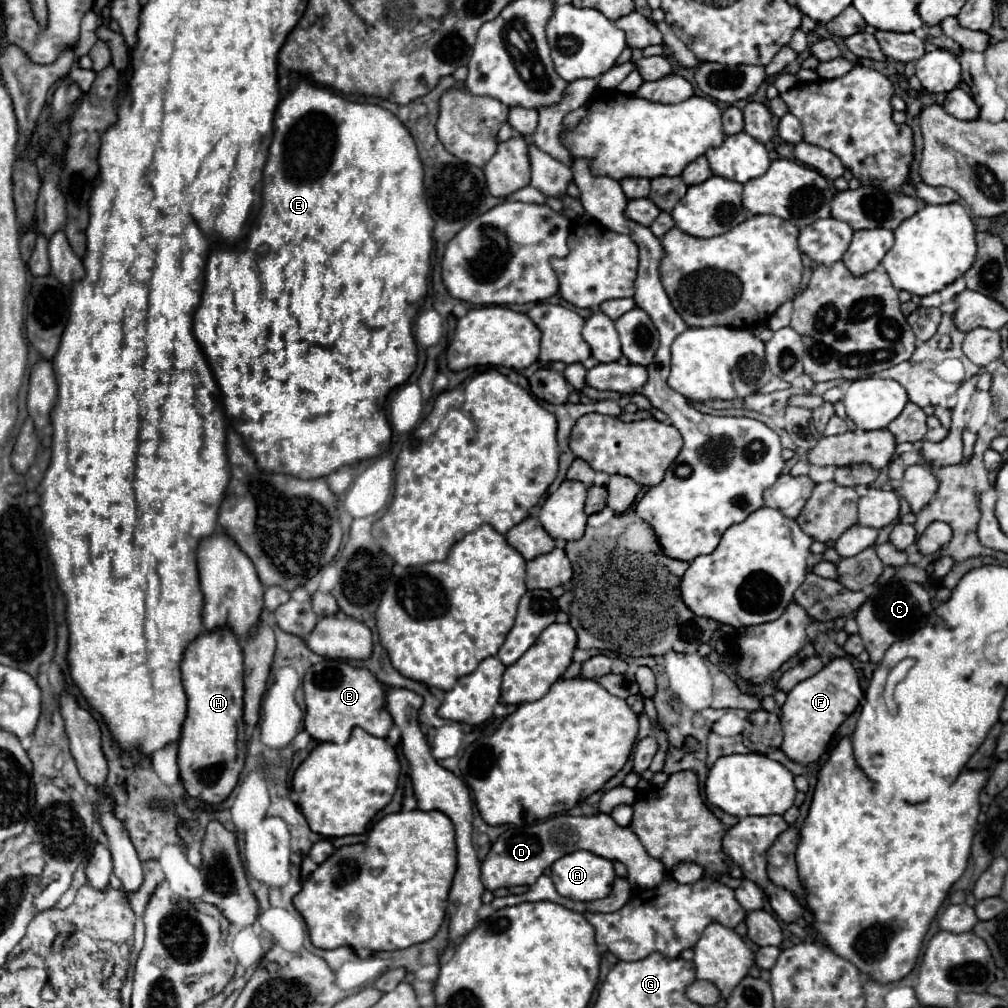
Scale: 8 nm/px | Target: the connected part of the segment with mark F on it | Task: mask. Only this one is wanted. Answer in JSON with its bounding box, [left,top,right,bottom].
[780,657,864,765]

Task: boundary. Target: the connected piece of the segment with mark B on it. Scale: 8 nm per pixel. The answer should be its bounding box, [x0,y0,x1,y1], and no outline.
[304,659,394,743]

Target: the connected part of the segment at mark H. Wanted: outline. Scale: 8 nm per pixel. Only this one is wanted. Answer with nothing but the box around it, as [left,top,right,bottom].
[178,629,242,805]

